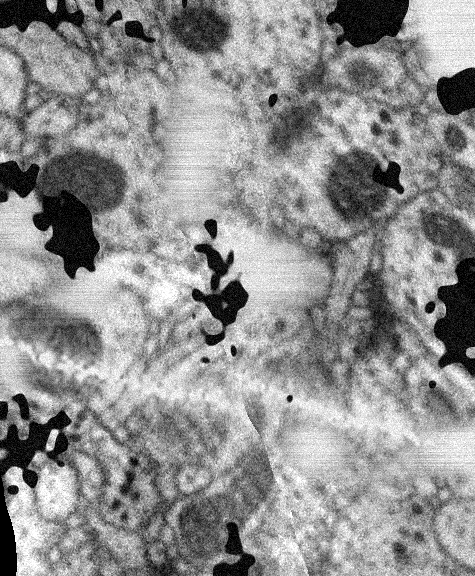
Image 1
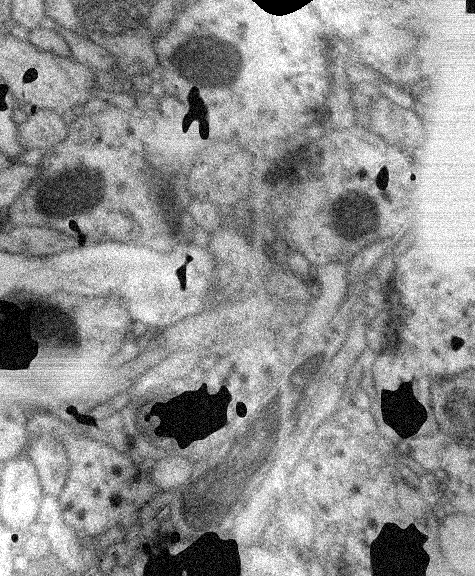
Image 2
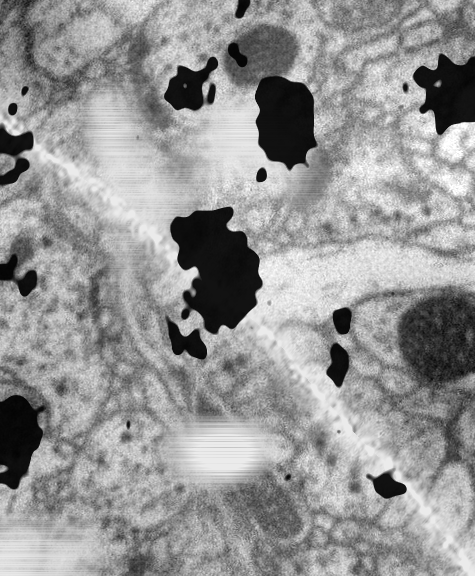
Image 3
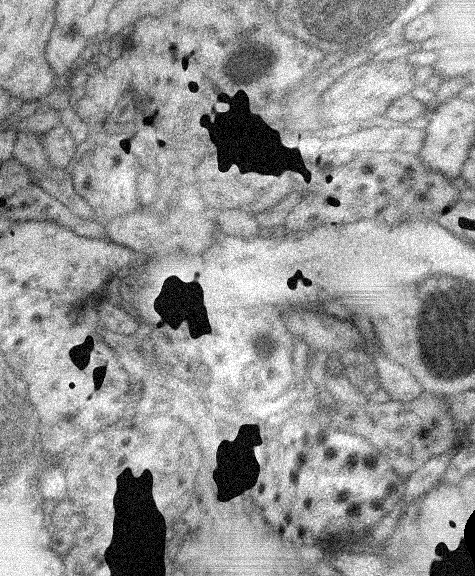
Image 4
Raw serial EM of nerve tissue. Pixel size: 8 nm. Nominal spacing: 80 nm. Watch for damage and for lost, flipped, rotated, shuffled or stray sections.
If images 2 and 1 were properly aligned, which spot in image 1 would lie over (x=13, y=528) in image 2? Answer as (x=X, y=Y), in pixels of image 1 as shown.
(x=47, y=524)

